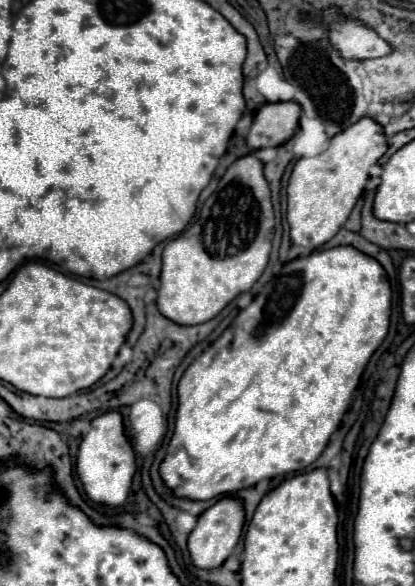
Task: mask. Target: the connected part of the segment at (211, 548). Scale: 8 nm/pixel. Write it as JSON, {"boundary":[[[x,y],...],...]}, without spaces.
{"boundary":[[[221,498],[217,504],[213,504],[211,508],[207,508],[199,516],[197,526],[193,528],[193,532],[189,534],[189,540],[187,540],[191,562],[197,568],[203,568],[203,570],[211,570],[211,568],[221,566],[229,558],[229,554],[233,552],[233,548],[237,546],[241,530],[243,530],[243,524],[245,524],[243,504],[237,498]]]}

